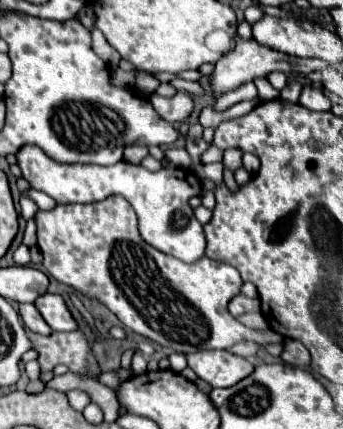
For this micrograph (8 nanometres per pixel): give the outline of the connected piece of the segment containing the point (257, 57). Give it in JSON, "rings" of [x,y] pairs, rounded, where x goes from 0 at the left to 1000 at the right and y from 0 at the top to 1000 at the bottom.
{"rings":[[[691,82],[685,110],[627,147],[627,166],[621,166],[621,179],[615,179],[615,203],[621,203],[627,217],[656,217],[656,212],[691,207],[697,198],[708,198],[720,189],[738,189],[743,179],[773,179],[790,166],[883,166],[883,170],[901,170],[901,166],[930,161],[930,156],[942,156],[942,152],[936,152],[936,142],[924,142],[924,135],[848,133],[848,128],[831,128],[819,119],[796,119],[790,110],[773,110],[773,105],[749,100],[738,86],[708,91],[703,82]]]}

